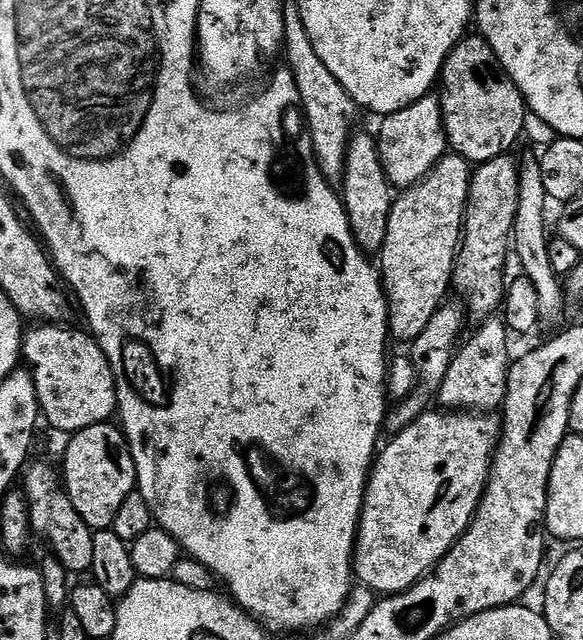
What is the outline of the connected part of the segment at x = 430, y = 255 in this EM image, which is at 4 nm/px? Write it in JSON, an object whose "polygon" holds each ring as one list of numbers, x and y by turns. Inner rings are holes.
{"polygon":[[447,153,440,163,420,182,407,187,404,194,395,199,390,212,390,228,386,228,384,247,378,252,378,269,384,283,384,294,388,297,388,328,393,339,404,344,412,343,422,328,445,305,444,298,450,294,452,271,462,241,464,208,468,204,468,193,472,183,473,167,460,154]]}

